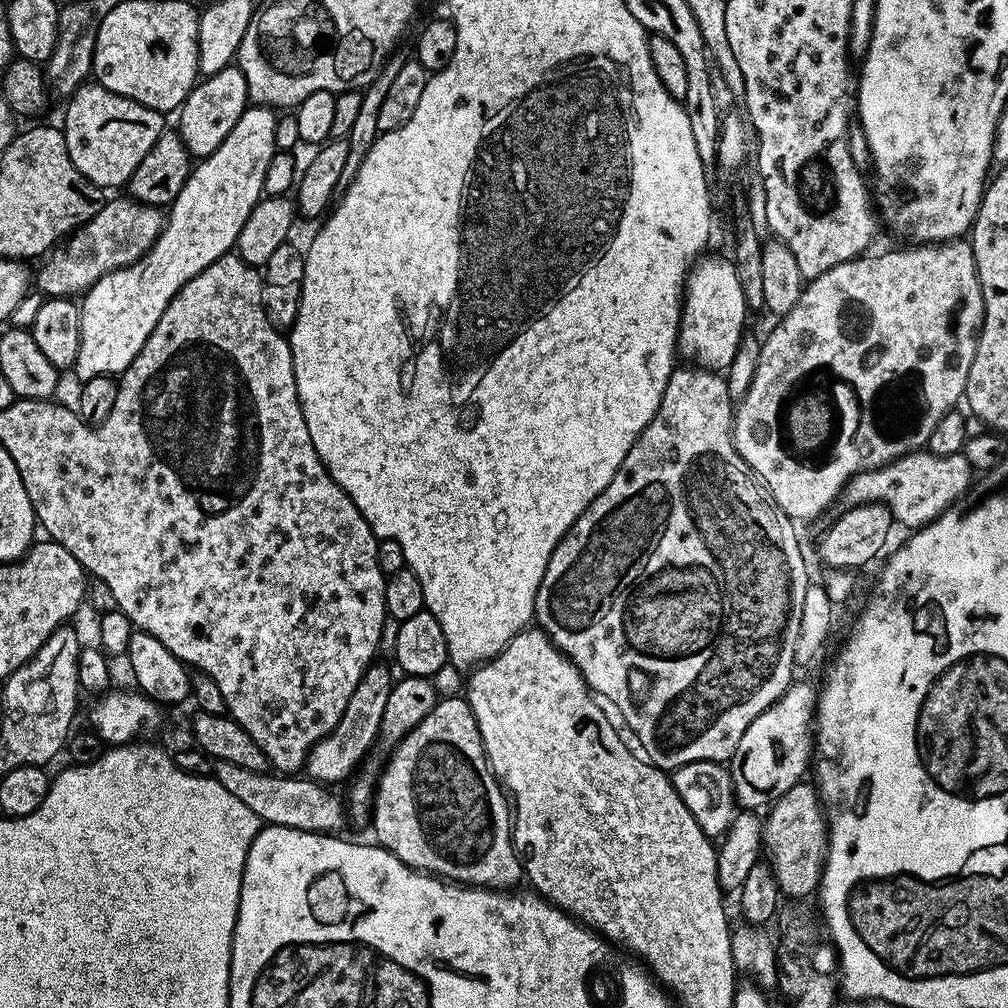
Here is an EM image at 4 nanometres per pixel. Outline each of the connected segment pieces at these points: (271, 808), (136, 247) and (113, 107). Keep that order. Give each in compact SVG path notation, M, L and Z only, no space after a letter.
M222 759L212 760L211 775L229 790L234 798L241 799L254 814L258 814L260 820L267 825L276 824L289 829L330 834L341 831L344 820L346 822L343 801L339 801L331 793L331 789L309 777L246 770L245 767L224 762Z
M131 198L123 199L105 199L98 214L79 225L63 241L62 246L43 261L45 264L35 269L35 291L44 293L48 298L79 297L106 274L138 262L152 249L152 244L164 229L165 213L157 205L144 204L141 200Z
M85 82L72 93L64 112L62 131L74 166L101 190L123 189L138 170L138 162L150 154L150 146L165 131L165 117L125 96L114 94L95 82Z

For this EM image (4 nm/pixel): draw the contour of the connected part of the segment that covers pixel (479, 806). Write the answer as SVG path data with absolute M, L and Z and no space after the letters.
M449 695L441 699L422 718L422 722L414 730L410 730L404 736L404 739L391 749L388 765L384 768L384 773L379 773L376 782L376 791L370 809L370 828L376 831L374 837L375 843L381 848L385 848L394 858L398 858L406 866L415 868L418 872L426 872L433 876L439 876L448 882L455 882L465 886L475 886L478 888L490 888L493 890L512 890L517 887L516 884L522 880L522 860L518 855L516 848L512 845L512 810L509 797L502 787L501 781L492 773L492 767L488 765L488 759L484 753L484 743L480 737L480 731L476 725L474 714L470 710L467 699L463 695Z

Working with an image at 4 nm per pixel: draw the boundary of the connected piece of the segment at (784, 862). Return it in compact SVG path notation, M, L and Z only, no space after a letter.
M808 782L790 786L786 794L775 797L767 812L763 817L762 848L772 865L772 873L776 875L781 897L800 900L811 892L813 895L819 889L824 860L828 857L828 821L819 791Z

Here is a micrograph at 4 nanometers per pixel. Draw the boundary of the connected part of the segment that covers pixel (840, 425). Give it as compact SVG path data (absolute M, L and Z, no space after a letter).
M961 238L961 239L959 239L959 240L946 240L946 241L944 241L944 243L942 243L942 244L925 244L925 243L923 243L923 242L920 242L920 243L917 243L917 244L916 244L916 245L915 245L915 246L912 246L912 247L916 247L916 248L900 248L900 249L898 249L898 250L897 250L897 252L884 252L884 253L882 253L882 254L881 254L881 256L872 256L872 255L873 255L873 254L865 254L865 255L863 255L863 256L857 256L857 257L856 257L856 259L854 259L854 260L847 260L847 261L846 261L846 262L842 262L842 263L841 263L841 264L835 264L835 265L834 265L834 266L833 266L833 268L831 268L831 269L830 269L830 270L826 270L826 274L818 274L818 275L817 275L817 276L814 276L814 277L811 277L811 279L809 279L809 280L808 280L808 281L807 281L807 283L805 283L805 286L804 286L804 293L803 293L803 294L802 294L802 295L800 295L800 297L799 297L799 298L798 298L798 306L794 306L794 310L790 310L790 311L789 311L789 312L788 312L788 313L786 313L786 314L785 314L785 315L784 315L784 316L781 316L781 317L779 317L779 319L777 319L777 320L776 320L776 321L775 321L775 323L776 323L776 329L774 329L774 330L773 330L773 332L772 332L772 333L770 333L770 334L769 334L769 336L768 336L768 337L766 337L766 338L765 338L765 337L763 337L763 340L762 340L762 343L761 343L761 346L760 346L760 357L759 357L759 358L758 358L758 370L754 370L754 382L752 382L752 383L751 383L751 384L750 384L750 390L748 390L748 391L747 391L747 392L746 392L746 394L745 394L745 395L744 395L744 399L743 399L743 400L741 400L741 401L739 401L739 403L737 403L737 404L736 404L736 405L735 405L735 408L734 408L734 419L733 419L733 421L732 421L732 441L733 441L733 442L734 442L734 446L735 446L735 447L736 447L736 449L737 449L737 450L738 450L738 454L739 454L739 455L740 455L740 456L741 456L741 457L742 457L742 459L744 459L744 461L745 461L745 462L747 462L747 464L749 464L749 466L751 466L751 468L752 468L752 470L753 470L753 472L755 472L755 473L756 473L756 475L757 475L757 476L759 476L759 477L760 477L760 479L761 479L761 480L763 480L763 481L764 481L764 484L765 484L765 486L767 486L767 488L768 488L768 489L769 489L769 490L770 490L770 494L771 494L771 495L772 495L772 497L773 497L773 498L774 498L774 502L778 502L778 506L779 506L779 507L780 507L780 509L782 509L782 511L784 511L784 512L785 512L785 513L786 513L786 515L788 515L788 517L790 517L790 519L791 519L791 520L792 520L792 521L794 521L794 522L801 522L801 521L800 521L800 520L812 520L812 519L814 519L814 518L815 518L815 516L820 516L820 515L822 515L822 514L823 514L823 512L824 512L824 511L826 511L826 510L827 510L827 508L828 508L828 507L830 507L830 506L831 506L831 504L832 504L832 503L834 503L834 502L835 502L835 500L836 500L836 503L837 503L837 501L839 501L839 500L840 500L840 499L841 499L841 496L842 496L842 493L843 493L843 490L844 490L844 487L845 487L845 486L846 486L846 485L847 485L847 484L848 484L848 481L849 481L849 480L851 480L851 479L852 479L852 477L854 477L854 476L857 476L857 475L858 475L858 474L859 474L859 472L865 472L865 471L866 471L866 470L870 470L870 469L871 469L871 468L883 468L883 467L884 467L884 465L885 465L885 464L888 464L888 463L890 463L890 461L892 461L892 460L895 460L895 459L896 459L896 457L898 457L898 456L905 456L905 455L906 455L906 453L907 453L907 452L914 452L914 451L917 451L917 450L920 450L920 449L923 449L923 448L924 448L924 447L925 447L925 445L927 445L927 442L928 442L928 439L929 439L929 438L930 438L930 434L931 434L931 433L932 433L932 431L933 431L933 430L934 430L934 426L938 426L938 422L939 422L939 421L940 421L940 420L941 420L941 418L942 418L942 417L944 417L944 416L945 416L945 414L947 414L947 413L948 413L948 412L951 412L951 411L953 411L953 409L955 409L955 408L956 408L956 407L957 407L957 405L959 405L959 404L956 404L956 403L958 403L958 402L959 402L959 400L960 400L960 403L961 403L961 400L962 400L962 397L963 397L963 396L964 396L964 387L965 387L965 386L966 386L966 382L967 382L967 381L968 381L968 375L969 375L969 374L970 374L970 366L971 366L971 365L972 365L972 363L973 363L973 362L974 362L974 354L975 354L975 353L976 353L976 342L977 342L977 340L979 340L979 339L980 339L980 328L981 328L981 327L982 327L982 326L983 326L983 325L984 325L984 299L983 299L983 298L982 298L982 286L981 286L981 285L980 285L980 283L979 283L979 282L978 282L978 274L977 274L977 273L976 273L976 259L975 259L975 258L974 258L974 250L973 250L973 249L972 249L972 246L971 246L971 243L969 243L969 241L968 241L968 240L967 240L967 239L964 239L964 238Z

